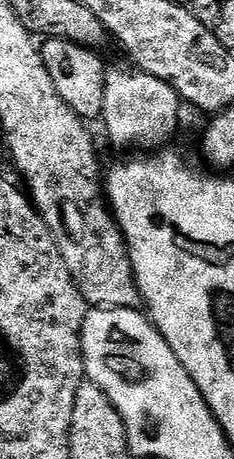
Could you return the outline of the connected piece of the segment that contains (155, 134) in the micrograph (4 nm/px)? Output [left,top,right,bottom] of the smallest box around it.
[100,64,183,150]

